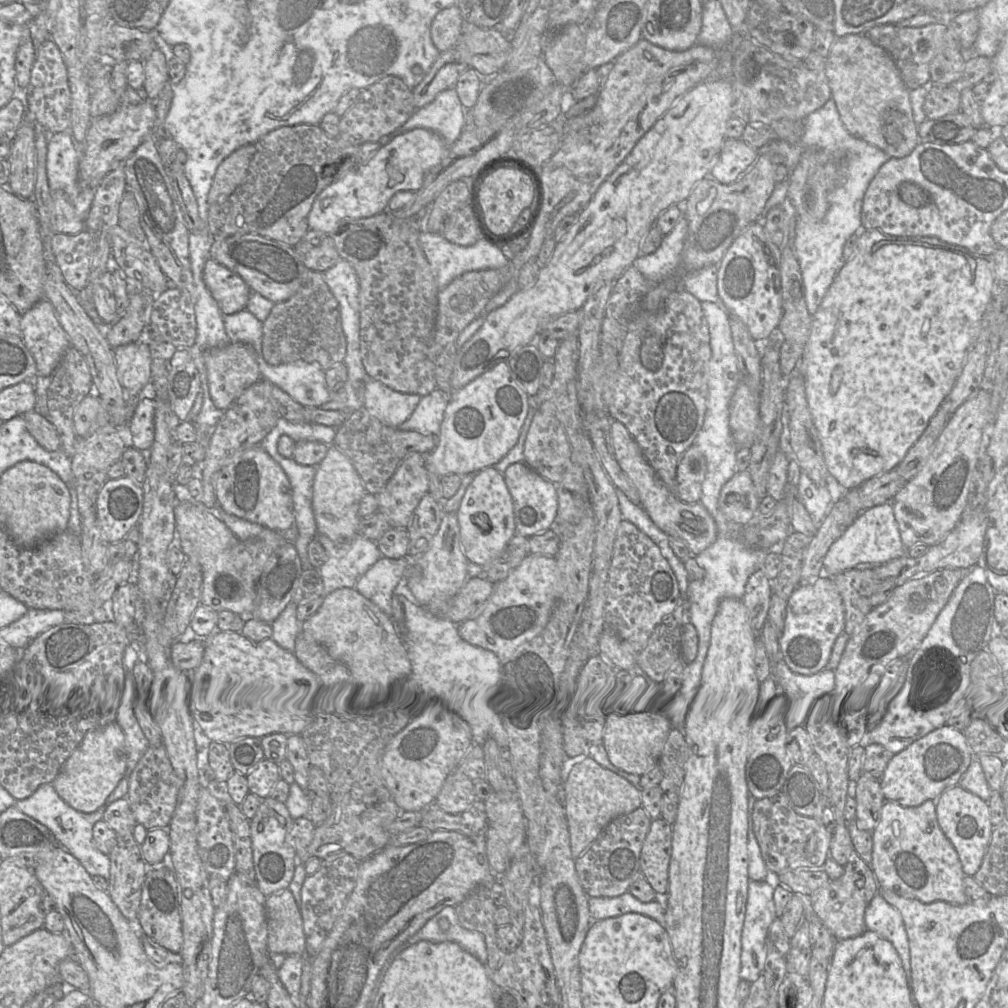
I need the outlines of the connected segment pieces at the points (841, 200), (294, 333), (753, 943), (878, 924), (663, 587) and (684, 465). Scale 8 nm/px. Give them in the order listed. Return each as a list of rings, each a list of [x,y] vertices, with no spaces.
[[[832,97],[821,108],[815,110],[804,118],[803,123],[804,131],[799,142],[789,143],[777,136],[774,136],[758,150],[759,155],[767,153],[770,156],[770,159],[773,154],[781,155],[784,158],[783,164],[790,172],[797,166],[801,155],[807,149],[822,149],[824,151],[828,151],[833,157],[844,157],[846,161],[847,174],[845,180],[840,186],[836,187],[829,194],[828,210],[825,217],[819,222],[805,222],[798,217],[796,221],[796,235],[793,241],[793,248],[801,269],[807,310],[809,314],[813,316],[834,281],[834,278],[844,264],[842,252],[846,240],[852,234],[860,231],[861,229],[865,229],[863,228],[861,221],[861,210],[865,192],[880,167],[890,159],[890,156],[875,145],[861,140],[848,132],[840,119],[836,103]]]
[[[307,270],[299,290],[288,300],[275,303],[262,325],[262,353],[270,365],[302,360],[318,364],[326,371],[344,361],[347,341],[342,330],[339,304],[320,272]]]
[[[776,875],[766,881],[749,881],[746,913],[741,937],[740,978],[749,983],[756,981],[764,970],[766,961],[766,937],[768,929],[777,917],[773,900],[774,888],[780,885]]]
[[[875,895],[864,914],[866,929],[889,941],[900,957],[907,986],[913,989],[908,935],[901,914],[881,895]]]
[[[621,520],[614,541],[606,583],[603,632],[615,638],[623,650],[638,653],[647,645],[656,625],[671,614],[678,603],[679,585],[677,578],[668,561],[662,556],[659,547],[634,524],[627,520]]]
[[[693,443],[679,460],[673,493],[685,503],[700,502],[706,472],[706,459]]]

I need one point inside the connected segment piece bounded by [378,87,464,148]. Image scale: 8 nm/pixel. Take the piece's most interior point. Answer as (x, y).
(444, 115)

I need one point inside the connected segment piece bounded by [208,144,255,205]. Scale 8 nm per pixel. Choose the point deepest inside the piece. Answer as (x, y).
(231, 172)

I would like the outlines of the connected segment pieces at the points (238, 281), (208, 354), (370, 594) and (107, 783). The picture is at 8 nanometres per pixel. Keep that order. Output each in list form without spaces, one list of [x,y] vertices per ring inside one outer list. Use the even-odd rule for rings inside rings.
[[[208,259],[203,270],[203,280],[223,315],[246,309],[252,291],[238,274]]]
[[[229,343],[225,346],[209,348],[204,351],[203,357],[210,397],[218,409],[228,409],[246,388],[263,379],[259,372],[256,354],[245,343]]]
[[[381,557],[355,584],[355,590],[392,618],[391,599],[403,586],[410,558]]]
[[[116,713],[87,731],[52,784],[60,797],[74,808],[95,811],[124,777],[129,754],[129,728],[122,714]]]

